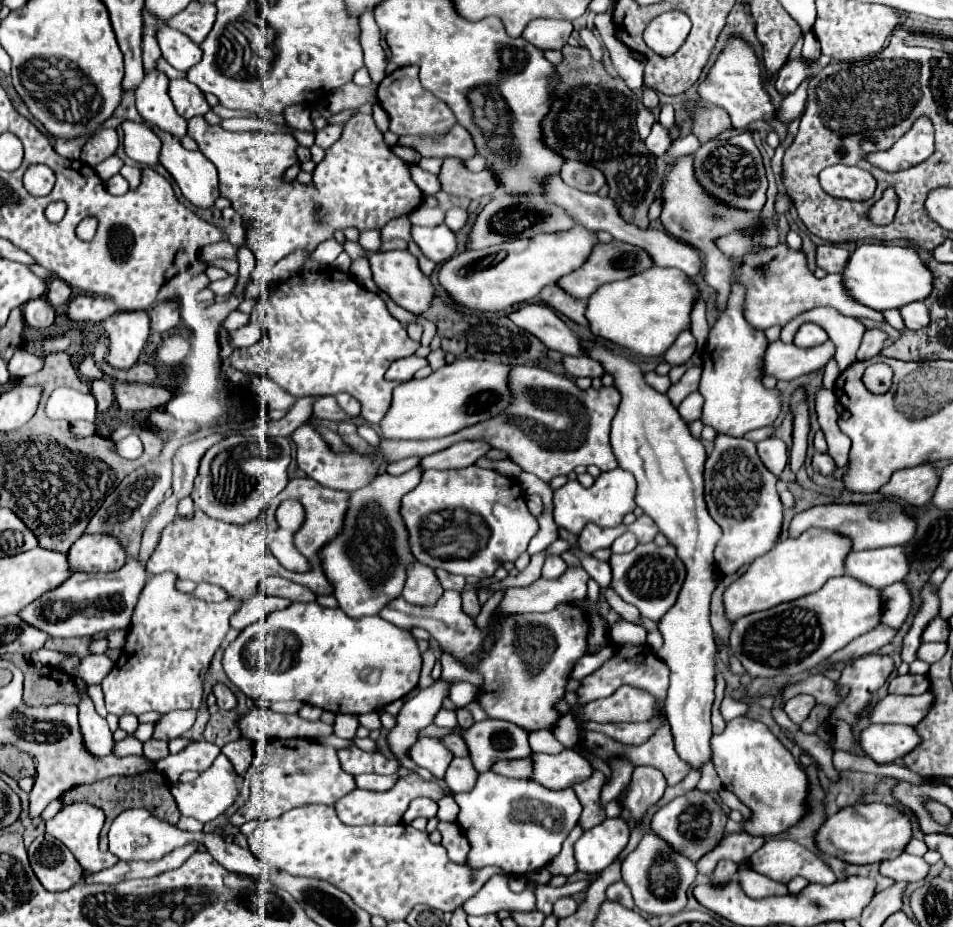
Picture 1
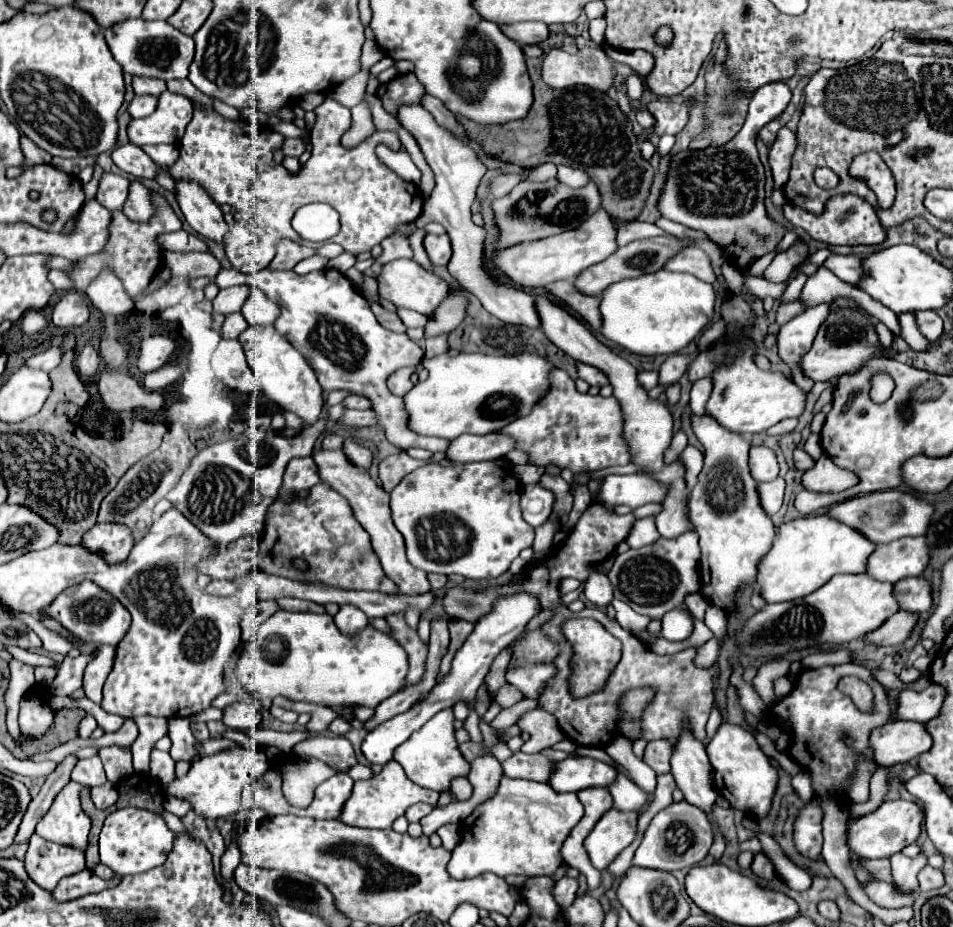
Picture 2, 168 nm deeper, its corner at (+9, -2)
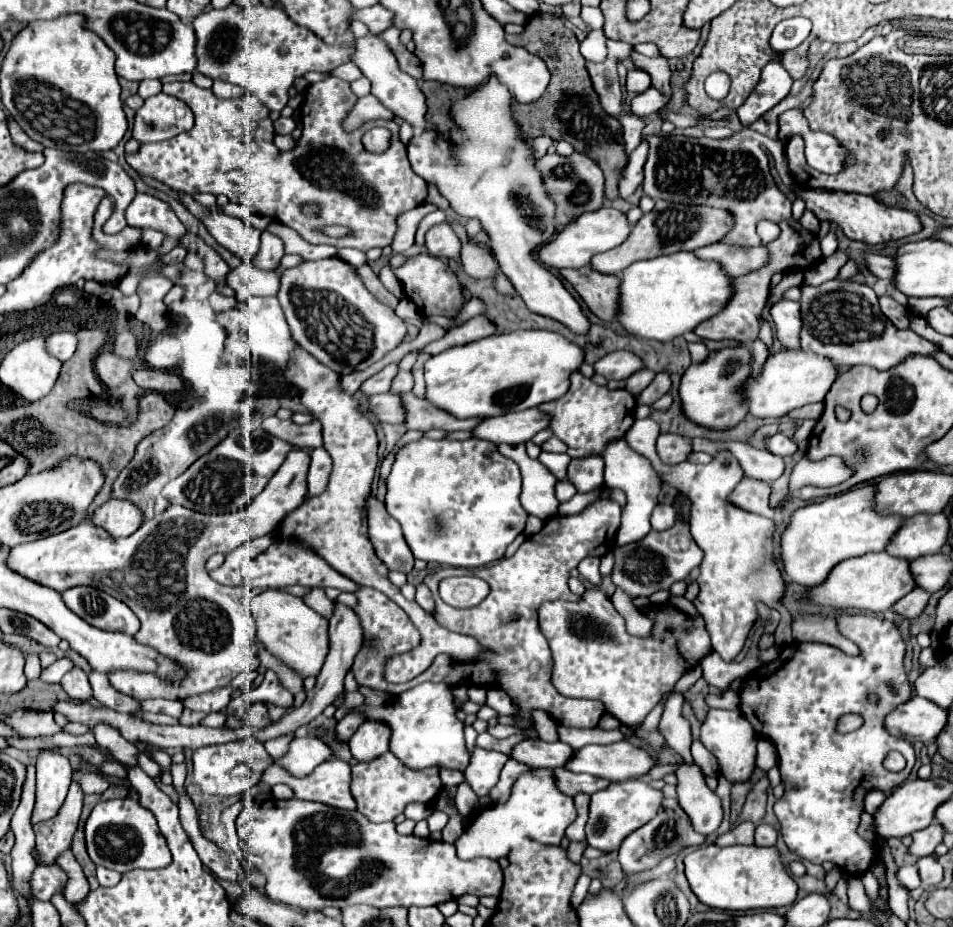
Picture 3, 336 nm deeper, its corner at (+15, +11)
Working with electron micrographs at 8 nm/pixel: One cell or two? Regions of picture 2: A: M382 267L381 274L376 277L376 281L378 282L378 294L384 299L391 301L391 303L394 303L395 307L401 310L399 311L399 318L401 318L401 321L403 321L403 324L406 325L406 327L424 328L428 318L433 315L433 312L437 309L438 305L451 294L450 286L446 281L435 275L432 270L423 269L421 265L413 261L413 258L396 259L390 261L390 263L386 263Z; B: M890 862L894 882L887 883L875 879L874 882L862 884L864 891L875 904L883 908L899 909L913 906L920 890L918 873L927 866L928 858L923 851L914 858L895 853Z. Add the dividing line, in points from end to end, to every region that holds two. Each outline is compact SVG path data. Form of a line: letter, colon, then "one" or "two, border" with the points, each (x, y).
A: two, border (400, 309), (416, 310), (427, 318)
B: two, border (893, 883), (901, 892), (916, 892)

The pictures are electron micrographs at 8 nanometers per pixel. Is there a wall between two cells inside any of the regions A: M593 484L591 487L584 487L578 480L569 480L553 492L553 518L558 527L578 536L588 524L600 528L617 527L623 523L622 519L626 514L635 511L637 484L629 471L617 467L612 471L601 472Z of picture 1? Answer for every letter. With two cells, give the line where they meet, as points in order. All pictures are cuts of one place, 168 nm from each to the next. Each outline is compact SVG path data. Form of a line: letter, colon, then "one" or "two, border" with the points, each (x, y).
A: one

